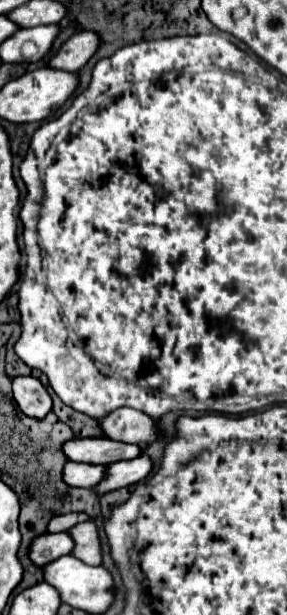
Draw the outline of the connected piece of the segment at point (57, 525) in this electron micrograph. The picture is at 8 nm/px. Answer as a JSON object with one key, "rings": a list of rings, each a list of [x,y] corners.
{"rings":[[[66,513],[66,515],[56,515],[48,521],[48,531],[50,533],[60,533],[60,531],[68,531],[70,527],[74,527],[76,523],[88,521],[86,513]]]}

